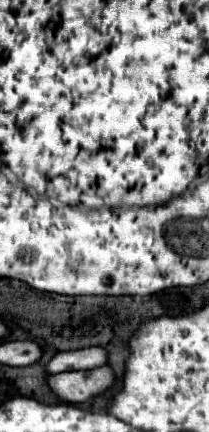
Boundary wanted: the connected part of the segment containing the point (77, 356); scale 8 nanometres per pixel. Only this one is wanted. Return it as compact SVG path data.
M88 347L88 349L74 349L74 351L58 351L48 363L48 373L64 373L76 369L94 369L106 363L106 351L102 347Z

